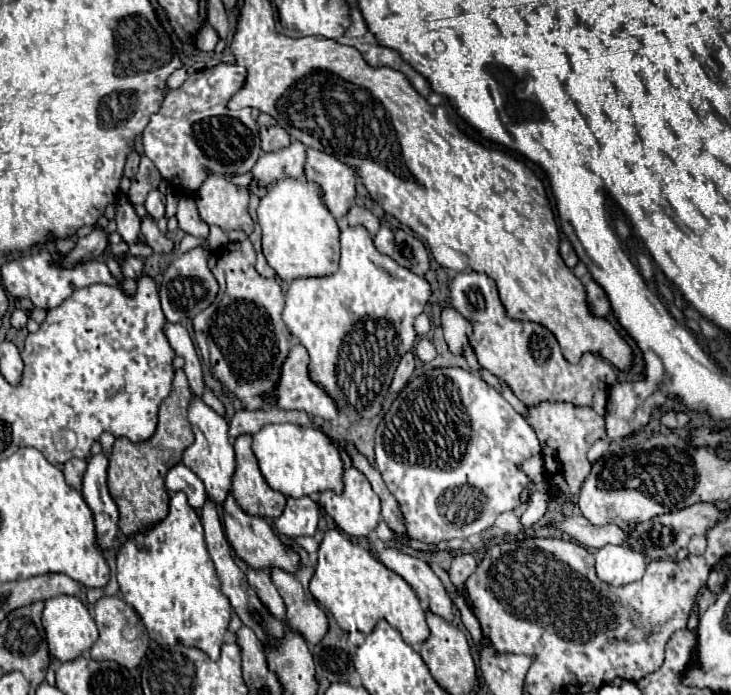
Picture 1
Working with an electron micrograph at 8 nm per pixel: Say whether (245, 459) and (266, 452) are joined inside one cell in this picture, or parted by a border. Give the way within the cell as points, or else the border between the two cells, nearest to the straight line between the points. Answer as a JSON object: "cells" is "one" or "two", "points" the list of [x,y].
{"cells":"two","points":[[252,436],[251,448],[256,454],[260,471],[266,483],[274,491],[279,491],[287,498]]}

